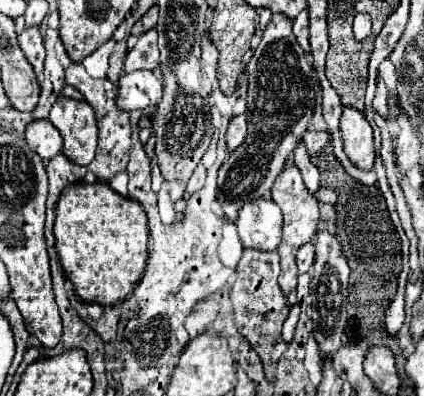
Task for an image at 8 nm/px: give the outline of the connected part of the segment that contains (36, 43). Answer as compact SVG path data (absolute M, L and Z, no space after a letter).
M40 26L24 28L24 32L18 36L20 48L26 52L26 58L30 60L36 74L42 74L42 62L44 62L44 38L40 32Z

